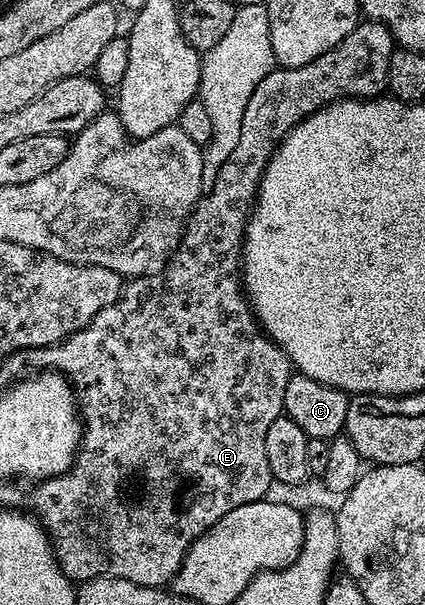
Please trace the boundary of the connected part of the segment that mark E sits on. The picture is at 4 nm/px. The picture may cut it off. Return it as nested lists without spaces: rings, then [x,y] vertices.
[[[361,20],[350,34],[343,36],[343,40],[339,40],[339,44],[331,48],[331,52],[315,56],[311,64],[282,66],[263,76],[255,92],[251,92],[251,100],[247,100],[247,109],[243,112],[243,125],[239,128],[239,141],[235,143],[235,152],[227,156],[223,168],[219,168],[215,176],[215,184],[208,187],[197,201],[196,208],[185,224],[181,243],[169,255],[165,269],[160,271],[159,276],[142,274],[140,278],[126,281],[115,304],[103,308],[103,312],[96,314],[79,332],[75,332],[55,346],[38,346],[37,349],[30,350],[24,355],[26,368],[33,370],[29,372],[49,369],[57,371],[72,383],[73,393],[76,395],[76,405],[83,429],[73,466],[65,474],[45,478],[30,485],[29,495],[25,498],[26,507],[24,506],[24,509],[36,515],[41,525],[45,527],[45,533],[53,543],[53,555],[57,557],[57,565],[74,583],[90,582],[92,578],[122,578],[140,586],[168,587],[179,572],[181,561],[185,559],[190,544],[196,538],[203,536],[203,532],[207,532],[216,522],[223,520],[227,512],[243,504],[262,501],[268,495],[265,493],[268,492],[269,486],[274,485],[271,468],[267,464],[267,428],[271,428],[271,424],[275,424],[275,420],[282,417],[285,409],[283,392],[287,392],[291,363],[289,357],[261,329],[261,323],[253,314],[253,307],[249,305],[249,299],[245,296],[241,276],[241,248],[245,221],[249,219],[249,212],[257,201],[257,187],[261,185],[265,165],[269,163],[269,157],[277,151],[277,145],[285,139],[289,130],[319,108],[337,101],[342,96],[364,100],[384,95],[389,85],[387,68],[391,64],[391,52],[394,49],[393,33],[383,23]]]

